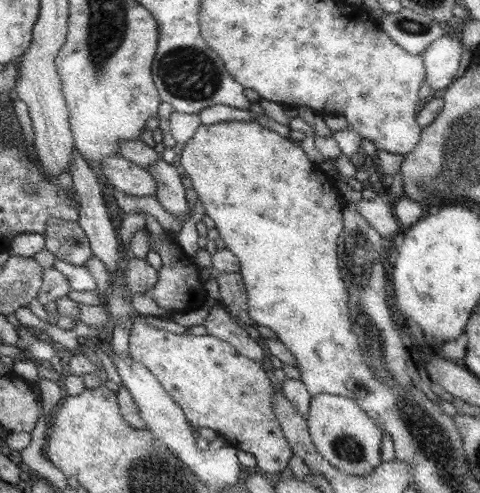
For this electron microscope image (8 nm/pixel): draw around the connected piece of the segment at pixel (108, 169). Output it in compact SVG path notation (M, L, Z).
M114 154L101 160L100 171L106 182L114 185L120 192L132 197L152 196L156 194L156 180L144 169L132 161Z

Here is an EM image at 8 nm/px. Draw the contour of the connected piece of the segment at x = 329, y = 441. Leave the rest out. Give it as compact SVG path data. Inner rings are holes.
M334 394L312 395L308 410L308 430L322 458L346 474L367 476L382 464L383 430L354 399Z

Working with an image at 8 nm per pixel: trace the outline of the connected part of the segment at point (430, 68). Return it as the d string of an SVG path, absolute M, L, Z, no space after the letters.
M442 36L428 45L421 55L426 60L426 84L432 91L442 90L460 74L464 44L460 38Z

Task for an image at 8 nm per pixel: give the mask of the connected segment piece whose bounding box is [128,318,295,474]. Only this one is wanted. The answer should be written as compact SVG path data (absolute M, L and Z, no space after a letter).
M140 318L134 321L128 337L131 358L144 364L157 375L158 382L165 387L166 393L185 411L190 424L196 428L210 428L216 431L218 436L222 436L228 445L238 446L239 450L250 453L264 473L282 472L288 466L288 462L295 455L292 454L293 448L285 438L281 424L278 423L277 412L274 410L276 388L272 388L268 374L258 362L248 360L235 346L212 335L176 334L152 327Z

